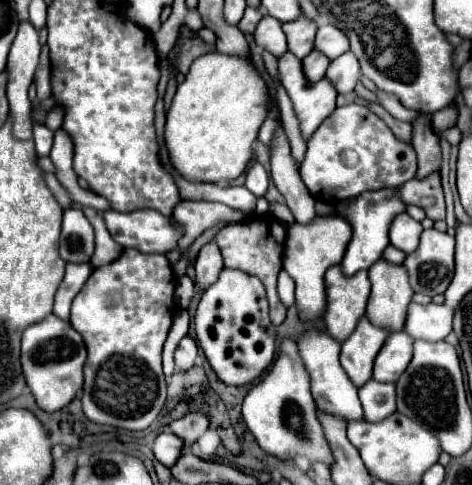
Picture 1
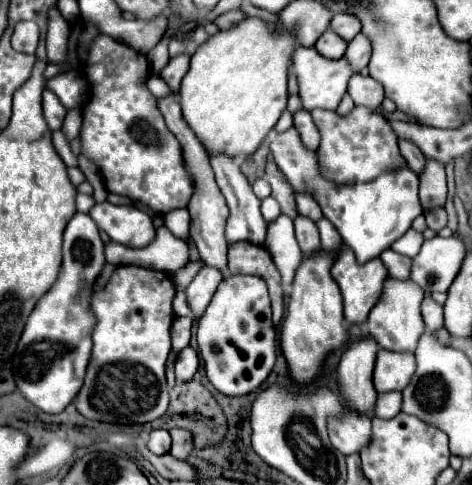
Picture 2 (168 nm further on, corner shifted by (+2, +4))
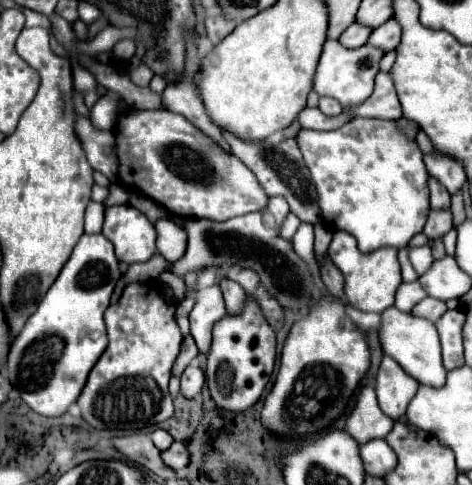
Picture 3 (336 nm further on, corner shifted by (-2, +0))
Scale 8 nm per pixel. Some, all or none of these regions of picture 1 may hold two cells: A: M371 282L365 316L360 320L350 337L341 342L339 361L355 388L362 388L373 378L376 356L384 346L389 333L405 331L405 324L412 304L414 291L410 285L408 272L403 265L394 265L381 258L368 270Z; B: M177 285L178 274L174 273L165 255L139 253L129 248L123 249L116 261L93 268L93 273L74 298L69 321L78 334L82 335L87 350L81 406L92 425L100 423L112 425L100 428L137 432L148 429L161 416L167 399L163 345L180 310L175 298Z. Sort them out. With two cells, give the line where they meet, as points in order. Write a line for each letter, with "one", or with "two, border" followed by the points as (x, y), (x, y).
A: two, border (365, 316), (380, 330), (389, 332)
B: one

